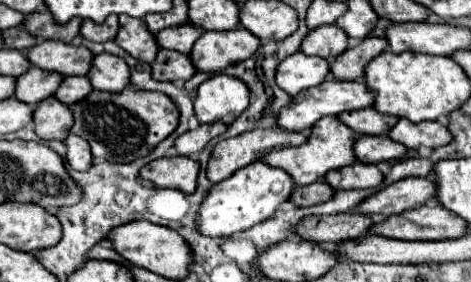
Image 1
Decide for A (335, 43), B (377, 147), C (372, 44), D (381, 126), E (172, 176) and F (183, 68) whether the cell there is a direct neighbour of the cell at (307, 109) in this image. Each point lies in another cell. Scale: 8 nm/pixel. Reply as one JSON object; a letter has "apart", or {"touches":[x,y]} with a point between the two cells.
{"A":"apart","B":"apart","C":{"touches":[345,80]},"D":{"touches":[355,109]},"E":"apart","F":"apart"}

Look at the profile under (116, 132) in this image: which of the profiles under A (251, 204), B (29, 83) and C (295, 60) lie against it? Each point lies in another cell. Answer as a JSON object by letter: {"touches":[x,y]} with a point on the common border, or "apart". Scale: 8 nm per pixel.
{"A":"apart","B":"apart","C":"apart"}

